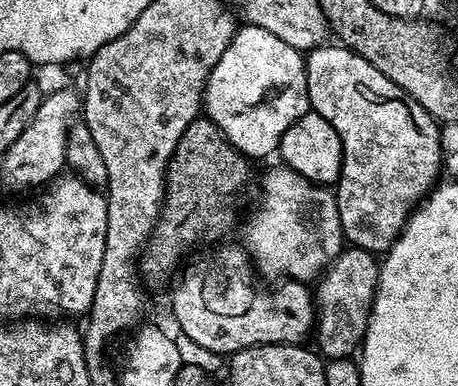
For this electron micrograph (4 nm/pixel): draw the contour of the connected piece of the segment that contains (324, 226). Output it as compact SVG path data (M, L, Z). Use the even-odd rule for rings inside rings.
M287 167L272 169L260 185L260 202L256 210L244 221L243 248L248 250L252 264L272 279L287 279L312 283L328 268L329 263L345 248L346 240L339 222L338 203L335 192L329 186L316 185L310 179L298 175L298 171Z

